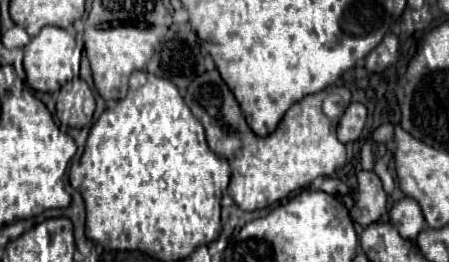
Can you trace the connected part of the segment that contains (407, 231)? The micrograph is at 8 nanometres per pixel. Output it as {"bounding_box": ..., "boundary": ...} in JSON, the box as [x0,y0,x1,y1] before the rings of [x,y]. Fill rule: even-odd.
{"bounding_box":[389,197,425,241],"boundary":[[[405,197],[389,211],[391,223],[399,229],[401,237],[407,237],[409,241],[417,241],[417,235],[425,227],[425,219],[421,213],[421,207],[415,199]]]}

